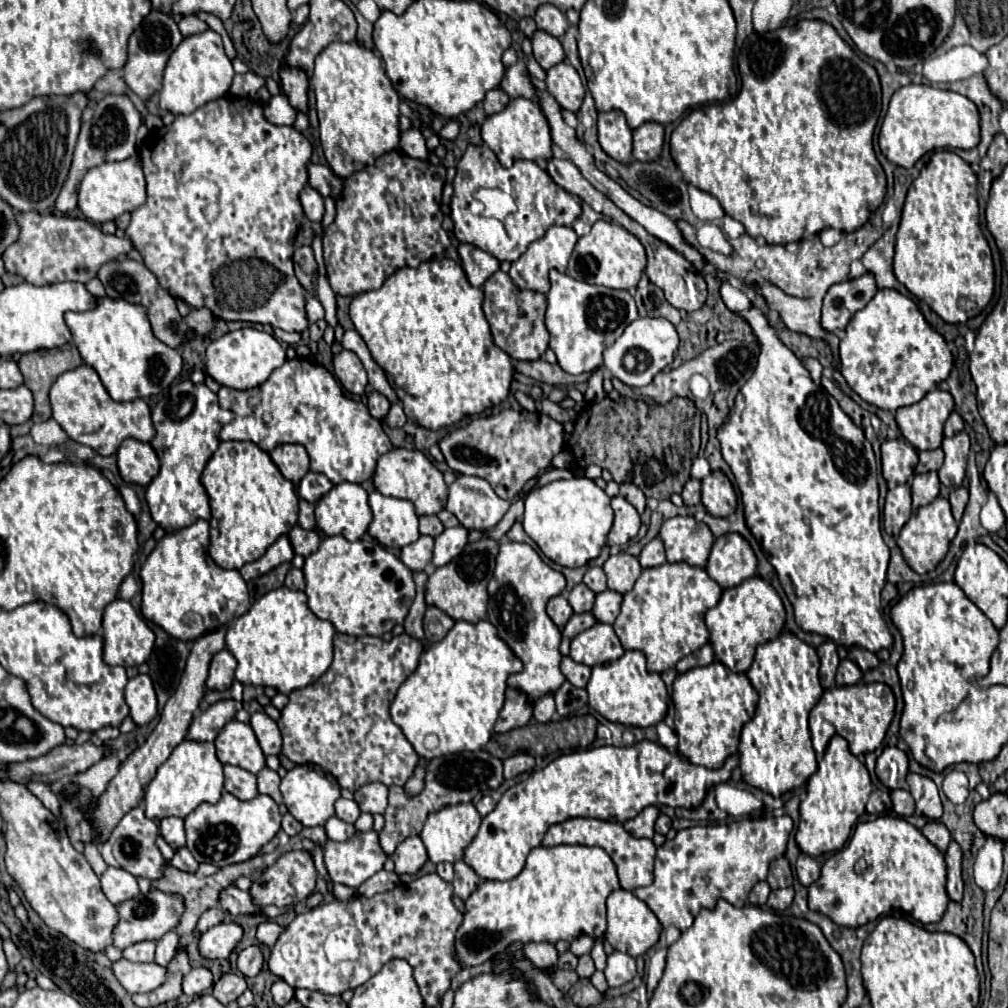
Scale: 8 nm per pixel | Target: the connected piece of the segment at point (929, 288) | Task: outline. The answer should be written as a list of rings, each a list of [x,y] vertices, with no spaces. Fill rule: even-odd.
[[[936,151],[920,177],[910,185],[906,203],[902,209],[902,221],[896,235],[896,255],[893,272],[896,279],[918,299],[922,299],[932,311],[936,311],[946,323],[966,323],[980,315],[994,295],[994,265],[988,241],[978,221],[978,197],[976,197],[976,173],[966,161],[952,151]]]

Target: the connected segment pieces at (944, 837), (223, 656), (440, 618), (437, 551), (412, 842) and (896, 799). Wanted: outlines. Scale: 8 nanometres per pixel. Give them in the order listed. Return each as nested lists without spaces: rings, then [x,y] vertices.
[[[928,821],[926,827],[922,829],[922,833],[924,833],[924,837],[926,837],[938,851],[946,853],[948,843],[952,841],[952,837],[950,837],[948,829],[944,827],[944,823],[940,823],[940,821]]]
[[[228,649],[218,651],[212,657],[212,663],[210,663],[206,687],[208,689],[218,689],[218,691],[228,689],[232,685],[232,679],[234,679],[234,669],[236,669],[234,655]]]
[[[436,607],[426,609],[424,633],[426,633],[426,639],[428,639],[430,645],[440,641],[448,633],[448,629],[452,629],[452,625],[454,625],[454,619],[450,619],[444,611],[440,611]]]
[[[458,525],[452,529],[444,529],[444,533],[440,537],[436,537],[436,545],[434,545],[434,557],[432,563],[436,567],[446,565],[448,561],[452,561],[464,547],[468,545],[468,529]]]
[[[408,837],[406,841],[402,841],[396,847],[396,853],[392,855],[392,861],[396,865],[396,873],[404,875],[404,873],[418,873],[422,869],[422,865],[428,861],[428,853],[426,847],[422,843],[420,837]]]
[[[889,789],[892,801],[892,809],[900,815],[900,817],[910,817],[914,815],[914,799],[910,795],[909,790]]]

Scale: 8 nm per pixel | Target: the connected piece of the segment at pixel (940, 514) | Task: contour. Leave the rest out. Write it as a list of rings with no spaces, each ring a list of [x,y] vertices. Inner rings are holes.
[[[938,497],[936,501],[932,501],[932,505],[918,507],[897,538],[897,545],[904,555],[904,561],[908,563],[908,567],[920,575],[932,571],[946,557],[950,541],[956,537],[956,529],[958,529],[958,525],[950,513],[948,499]]]

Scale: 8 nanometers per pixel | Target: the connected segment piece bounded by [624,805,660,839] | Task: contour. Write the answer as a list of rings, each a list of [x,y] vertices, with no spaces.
[[[650,805],[640,815],[636,815],[630,821],[626,821],[624,829],[630,835],[634,835],[634,837],[648,837],[648,839],[652,839],[654,837],[654,823],[656,823],[658,815],[660,815],[660,811],[654,805]]]

